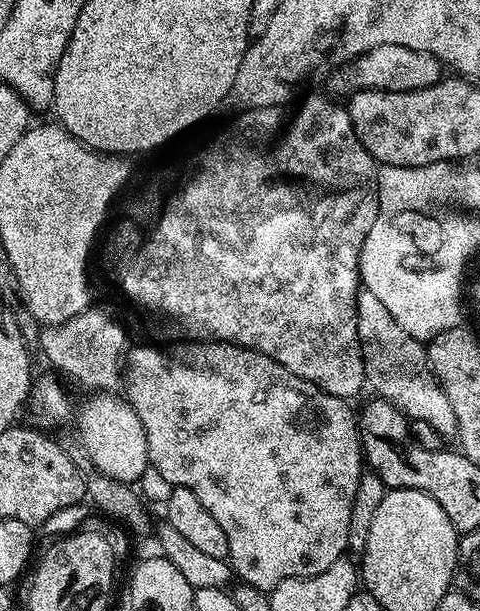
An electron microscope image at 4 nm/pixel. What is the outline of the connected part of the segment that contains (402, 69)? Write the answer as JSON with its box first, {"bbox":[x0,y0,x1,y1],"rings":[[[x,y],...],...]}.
{"bbox":[327,43,443,95],"rings":[[[387,43],[383,47],[371,47],[363,55],[351,59],[347,64],[328,74],[327,82],[337,93],[352,95],[360,89],[378,89],[392,93],[406,93],[416,89],[426,89],[440,81],[443,66],[437,58],[423,51],[411,51],[411,47],[395,47],[395,43]]]}

